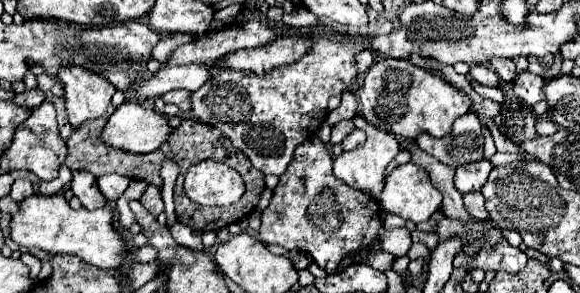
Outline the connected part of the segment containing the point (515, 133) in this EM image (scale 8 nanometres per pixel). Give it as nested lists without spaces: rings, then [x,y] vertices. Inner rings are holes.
[[[504,91],[504,101],[500,103],[502,115],[502,133],[508,141],[520,143],[528,139],[536,139],[536,113],[530,105],[514,95],[514,91]]]

